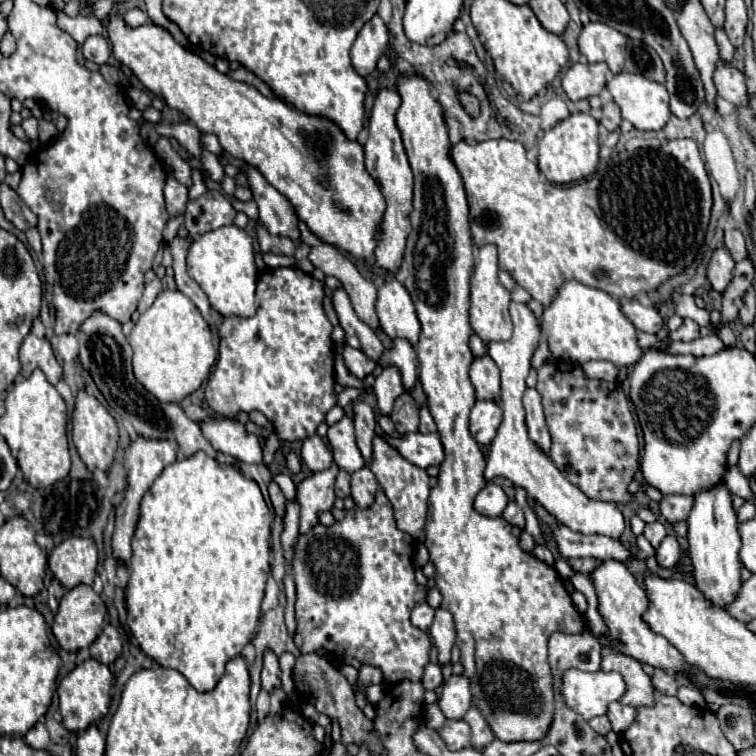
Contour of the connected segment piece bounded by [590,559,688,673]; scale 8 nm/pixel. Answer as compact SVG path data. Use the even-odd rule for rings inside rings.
M602 561L592 573L592 583L594 583L594 591L598 595L598 611L604 619L604 623L608 625L610 631L610 641L614 645L616 651L638 659L640 663L648 663L652 667L660 667L664 671L684 671L684 667L688 667L684 663L684 657L676 651L676 647L672 647L666 639L660 639L660 635L656 635L654 631L648 631L648 625L642 621L642 613L644 607L648 607L648 599L644 595L644 589L636 583L634 575L628 571L628 567L624 563L616 563L616 561Z

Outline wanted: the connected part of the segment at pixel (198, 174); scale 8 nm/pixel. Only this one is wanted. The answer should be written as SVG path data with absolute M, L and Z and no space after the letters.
M192 168L192 187L189 189L189 200L195 200L207 191L201 170Z

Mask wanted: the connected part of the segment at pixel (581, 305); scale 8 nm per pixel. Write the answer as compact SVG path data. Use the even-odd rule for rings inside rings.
M568 281L560 287L554 303L544 309L540 325L546 329L550 351L558 361L586 363L590 359L604 359L616 367L628 367L638 363L642 357L638 329L622 313L618 299L606 291L576 281Z

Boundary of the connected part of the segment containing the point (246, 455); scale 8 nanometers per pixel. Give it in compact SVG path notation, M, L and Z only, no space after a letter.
M216 417L210 423L200 423L200 429L216 451L232 455L244 463L262 463L260 439L252 433L246 433L242 423Z

